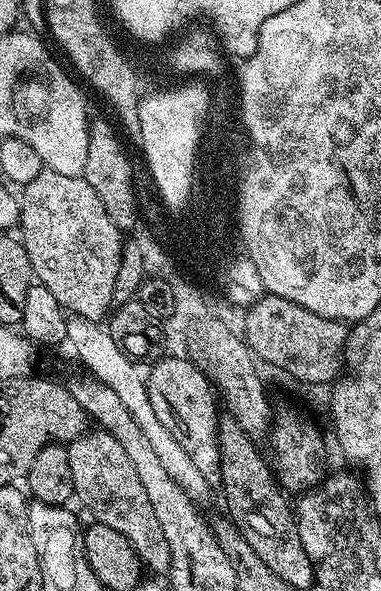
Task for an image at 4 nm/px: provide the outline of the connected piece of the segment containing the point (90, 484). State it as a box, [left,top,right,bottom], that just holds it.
[67,431,171,575]

